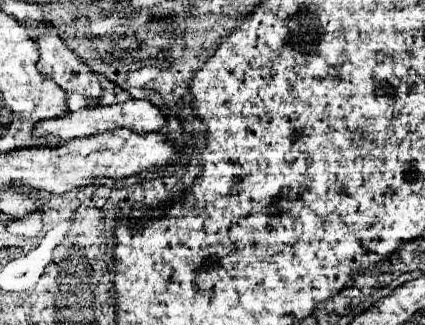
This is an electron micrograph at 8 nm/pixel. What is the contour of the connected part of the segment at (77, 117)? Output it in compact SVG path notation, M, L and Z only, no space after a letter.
M126 100L122 104L112 104L112 106L88 106L82 108L78 112L70 112L64 114L62 118L50 118L50 120L42 120L38 122L38 126L34 126L34 138L46 138L46 136L56 136L60 140L70 140L70 138L78 138L78 136L90 136L90 134L98 134L98 132L110 132L110 130L118 130L118 128L126 128L126 130L146 130L150 132L160 132L162 126L166 124L164 116L160 114L160 110L148 102L148 100Z

